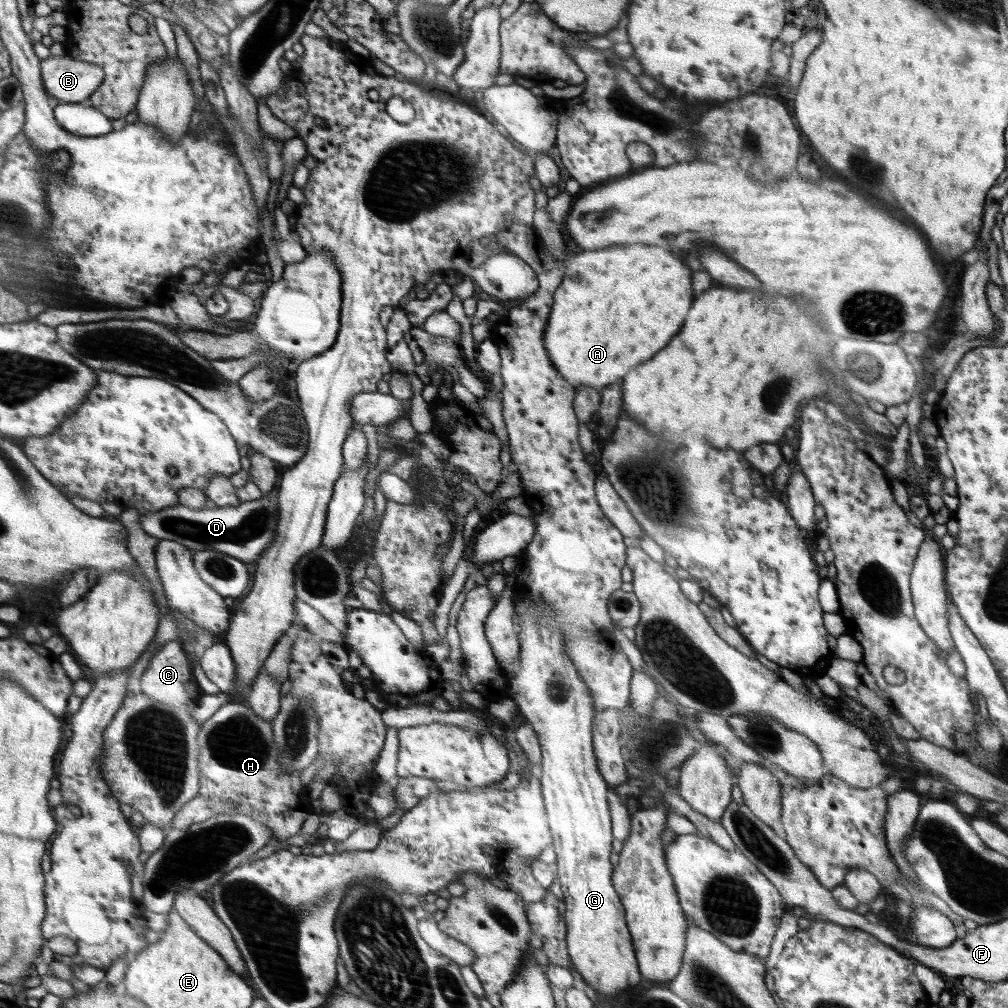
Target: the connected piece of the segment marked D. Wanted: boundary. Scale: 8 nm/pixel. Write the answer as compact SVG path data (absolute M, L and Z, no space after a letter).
M266 495L256 500L247 500L238 504L217 506L207 504L200 510L195 507L177 504L167 509L142 514L142 530L161 540L178 541L193 552L218 550L232 555L240 561L252 563L259 560L270 549L278 534L280 506L278 500L270 500Z

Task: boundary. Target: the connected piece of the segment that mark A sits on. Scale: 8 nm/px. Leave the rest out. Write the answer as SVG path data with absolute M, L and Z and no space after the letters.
M630 244L596 252L574 250L564 270L566 276L559 286L560 290L555 290L556 310L551 310L548 350L552 350L552 358L556 358L556 366L560 366L559 373L572 386L604 388L608 384L622 382L630 368L648 362L678 334L694 300L692 270L670 252L656 246Z

